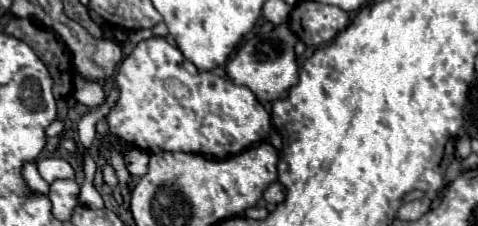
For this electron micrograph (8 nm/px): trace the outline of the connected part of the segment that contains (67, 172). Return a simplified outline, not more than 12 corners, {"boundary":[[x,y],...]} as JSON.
{"boundary":[[64,158],[38,160],[40,176],[54,180],[76,180],[76,172]]}

